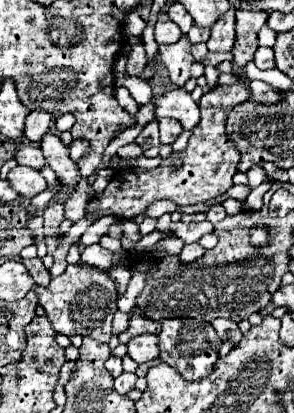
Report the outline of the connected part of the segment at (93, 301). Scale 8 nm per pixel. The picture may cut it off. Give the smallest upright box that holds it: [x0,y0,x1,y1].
[37,264,117,342]

